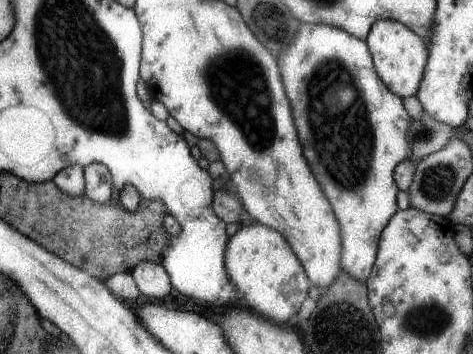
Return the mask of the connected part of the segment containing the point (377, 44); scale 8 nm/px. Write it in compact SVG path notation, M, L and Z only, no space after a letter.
M378 19L366 37L375 62L375 68L383 81L402 99L417 95L428 62L428 42L417 32L394 19Z

